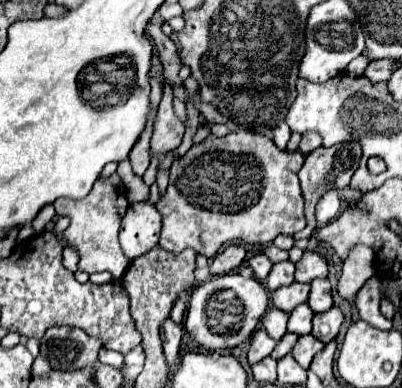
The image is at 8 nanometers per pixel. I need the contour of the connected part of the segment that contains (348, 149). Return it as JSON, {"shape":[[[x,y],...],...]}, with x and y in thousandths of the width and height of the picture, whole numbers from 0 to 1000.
{"shape":[[[843,366],[823,381],[789,381],[774,397],[759,402],[759,423],[744,443],[744,464],[749,464],[749,485],[754,485],[754,505],[759,505],[759,562],[764,562],[764,582],[734,603],[734,619],[744,613],[769,613],[779,603],[779,593],[789,588],[784,577],[784,531],[794,521],[794,510],[818,490],[818,485],[853,485],[873,469],[878,443],[893,428],[898,412],[898,376],[878,371],[878,366]]]}

